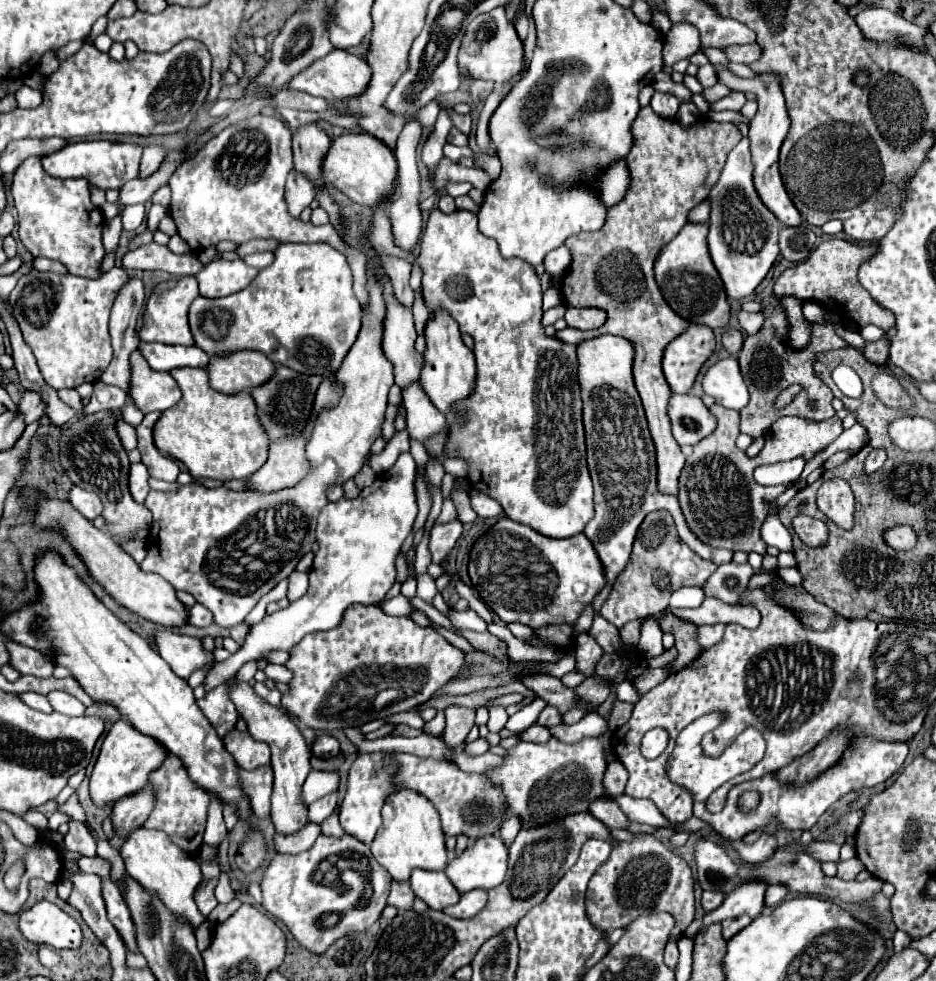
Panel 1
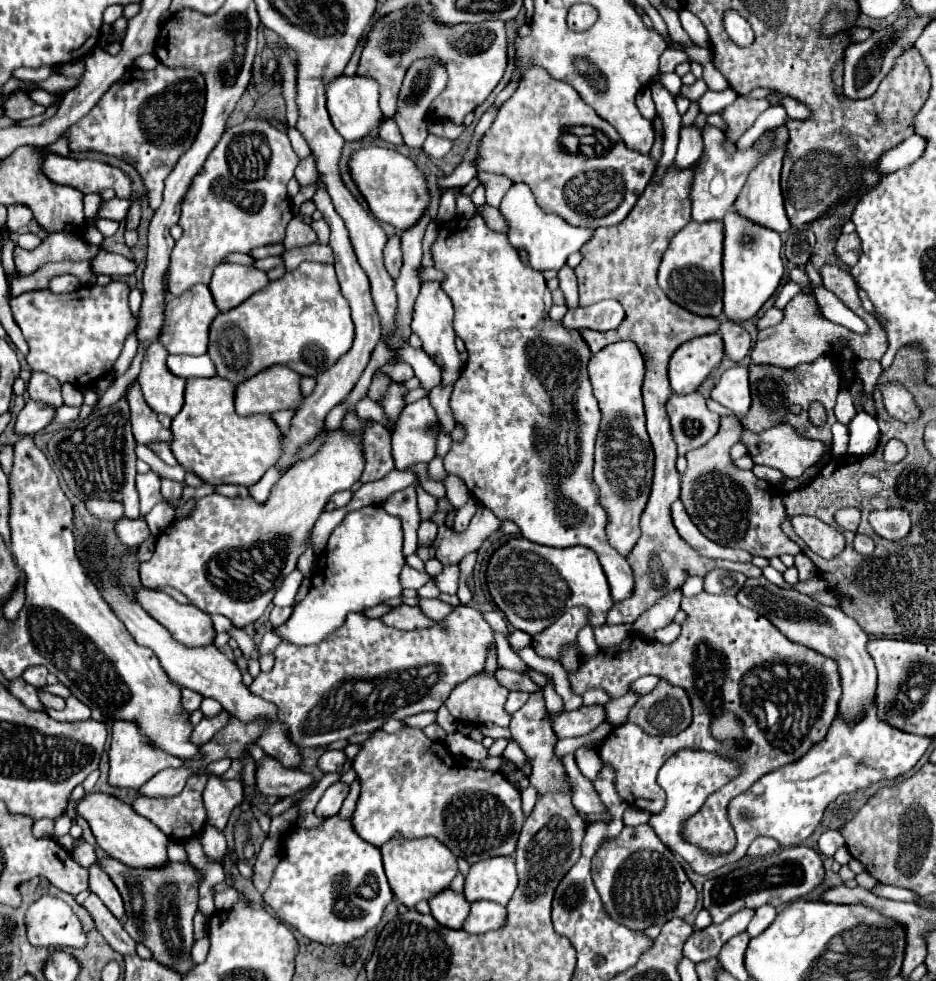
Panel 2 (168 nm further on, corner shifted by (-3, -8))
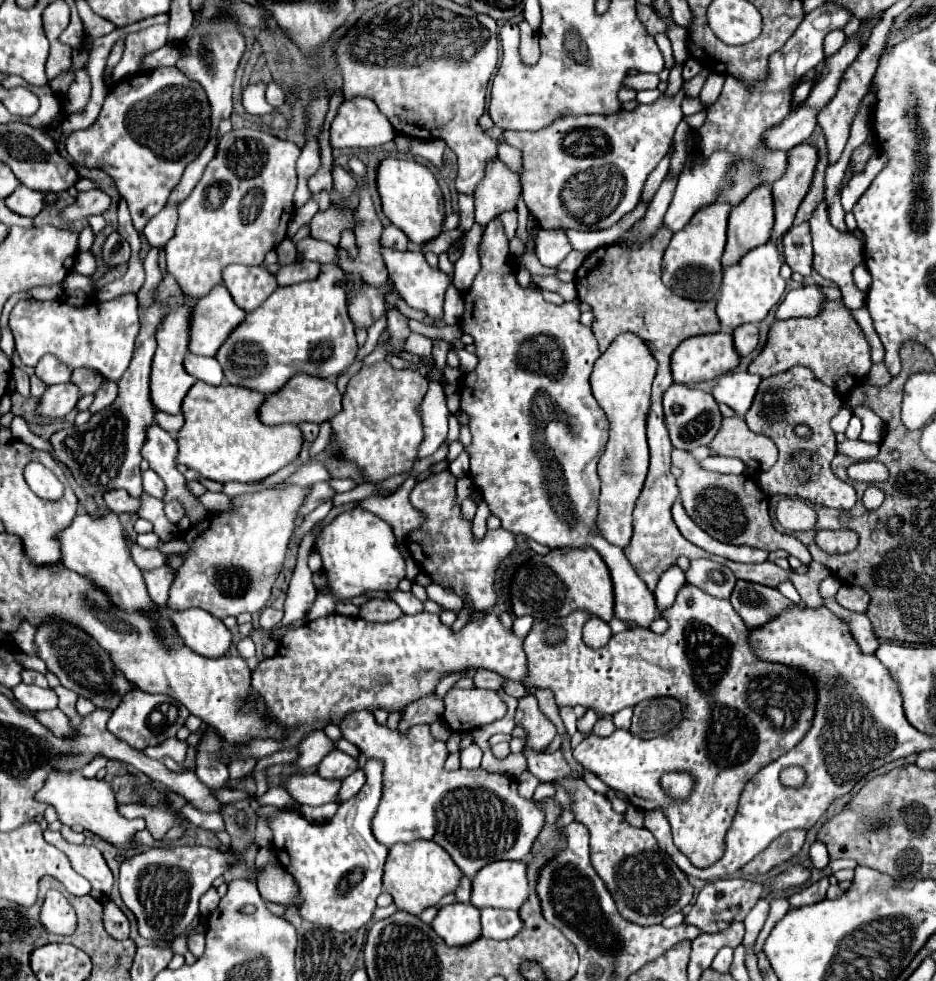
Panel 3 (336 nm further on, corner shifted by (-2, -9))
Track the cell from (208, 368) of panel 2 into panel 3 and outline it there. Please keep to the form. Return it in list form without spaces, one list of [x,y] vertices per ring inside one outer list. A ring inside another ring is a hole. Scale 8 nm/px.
[[[189,353],[183,361],[183,367],[189,375],[209,385],[221,385],[223,381],[223,371],[221,371],[221,365],[215,361],[215,357],[199,357]]]

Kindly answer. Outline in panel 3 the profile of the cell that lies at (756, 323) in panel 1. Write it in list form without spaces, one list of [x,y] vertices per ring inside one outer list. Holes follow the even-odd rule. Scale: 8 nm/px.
[[[803,285],[799,289],[789,291],[781,305],[775,311],[775,319],[791,319],[791,317],[813,317],[817,315],[825,297],[821,295],[817,285]]]

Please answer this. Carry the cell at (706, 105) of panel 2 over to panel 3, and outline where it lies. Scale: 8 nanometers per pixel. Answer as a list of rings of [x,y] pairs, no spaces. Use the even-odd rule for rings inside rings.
[[[687,97],[687,99],[683,101],[681,109],[683,109],[683,113],[685,113],[685,115],[693,115],[693,113],[703,111],[703,109],[705,109],[705,105],[699,101],[699,97]]]

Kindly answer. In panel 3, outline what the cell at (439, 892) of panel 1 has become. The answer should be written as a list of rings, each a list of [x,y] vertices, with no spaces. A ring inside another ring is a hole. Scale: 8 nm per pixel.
[[[451,903],[441,907],[431,925],[435,933],[451,947],[473,943],[481,935],[479,909],[471,903]]]

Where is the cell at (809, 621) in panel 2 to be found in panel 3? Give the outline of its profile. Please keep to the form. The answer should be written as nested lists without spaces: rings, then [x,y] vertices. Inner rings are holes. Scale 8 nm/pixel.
[[[737,581],[731,593],[731,605],[749,627],[763,627],[771,619],[779,617],[787,607],[797,607],[777,589],[751,581]]]

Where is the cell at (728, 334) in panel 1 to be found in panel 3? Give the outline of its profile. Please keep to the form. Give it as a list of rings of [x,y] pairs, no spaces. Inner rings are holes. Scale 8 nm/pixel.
[[[743,325],[743,327],[737,327],[733,331],[733,343],[735,343],[735,349],[741,357],[749,355],[755,347],[757,347],[757,337],[759,337],[759,329],[757,325]]]

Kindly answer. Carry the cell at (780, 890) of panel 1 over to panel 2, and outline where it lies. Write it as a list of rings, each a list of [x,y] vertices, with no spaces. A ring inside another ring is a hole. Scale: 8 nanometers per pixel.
[[[762,906],[762,908],[758,908],[758,910],[754,912],[752,922],[750,922],[748,928],[746,928],[748,936],[750,936],[750,938],[760,936],[774,918],[776,918],[776,908],[772,908],[772,906]]]

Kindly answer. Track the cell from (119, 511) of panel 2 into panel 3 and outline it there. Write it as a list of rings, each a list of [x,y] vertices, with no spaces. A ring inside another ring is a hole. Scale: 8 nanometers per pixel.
[[[117,489],[117,491],[107,491],[103,495],[105,507],[113,513],[137,513],[139,511],[139,501],[129,497],[127,491]]]

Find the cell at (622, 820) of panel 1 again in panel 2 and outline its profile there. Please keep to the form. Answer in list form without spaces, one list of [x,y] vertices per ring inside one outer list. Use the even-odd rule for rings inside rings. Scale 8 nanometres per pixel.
[[[566,754],[562,758],[564,770],[568,774],[570,786],[572,786],[572,804],[582,814],[600,814],[600,798],[594,790],[594,784],[578,770],[574,754]]]

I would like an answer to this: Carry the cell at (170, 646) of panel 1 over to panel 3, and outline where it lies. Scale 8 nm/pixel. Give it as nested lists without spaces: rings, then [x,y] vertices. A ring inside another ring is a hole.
[[[87,513],[75,515],[73,523],[63,533],[59,533],[59,541],[63,551],[63,565],[89,579],[95,587],[103,589],[105,595],[111,599],[111,605],[119,607],[121,611],[147,611],[147,615],[155,613],[157,603],[151,601],[145,589],[141,571],[131,559],[131,551],[115,513],[109,513],[101,519],[93,519]]]

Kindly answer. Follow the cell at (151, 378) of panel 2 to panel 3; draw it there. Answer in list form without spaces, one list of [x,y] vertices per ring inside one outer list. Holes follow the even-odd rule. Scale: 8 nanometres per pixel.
[[[185,301],[185,305],[181,305],[177,311],[167,311],[163,323],[157,327],[157,351],[153,357],[153,365],[151,365],[151,403],[157,411],[169,413],[169,415],[177,415],[181,413],[181,401],[187,395],[187,391],[193,387],[193,383],[197,379],[193,379],[191,375],[185,373],[183,369],[183,359],[189,353],[187,351],[187,343],[189,343],[189,315],[191,315],[191,301]]]

